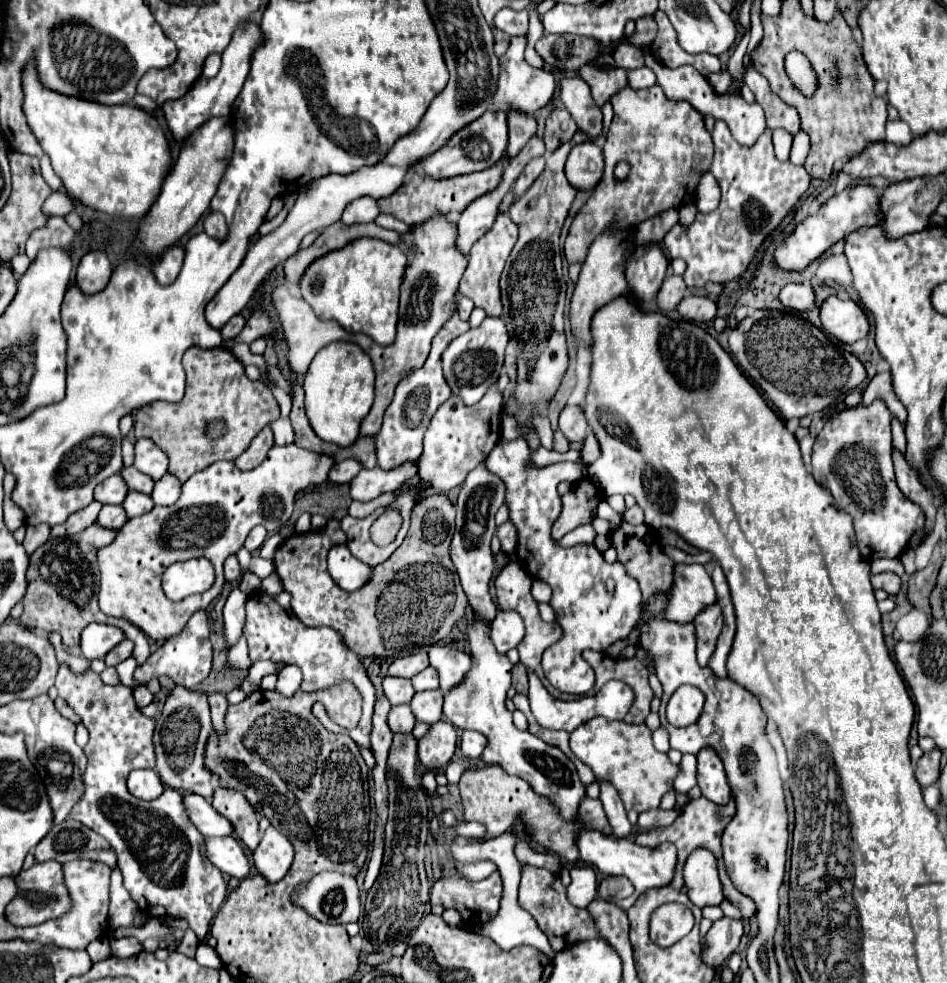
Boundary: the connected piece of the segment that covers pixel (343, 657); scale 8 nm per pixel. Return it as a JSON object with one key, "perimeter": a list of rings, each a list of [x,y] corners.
{"perimeter":[[[257,591],[249,595],[247,599],[247,623],[243,629],[243,635],[247,637],[249,643],[249,657],[251,661],[275,661],[283,665],[295,665],[303,673],[303,691],[315,691],[321,687],[331,685],[333,681],[339,679],[351,679],[361,695],[363,695],[363,715],[361,721],[355,729],[347,731],[349,737],[357,745],[363,745],[369,749],[369,733],[371,733],[371,715],[373,715],[373,705],[375,705],[375,687],[371,679],[367,677],[367,671],[361,663],[361,659],[351,653],[341,639],[341,633],[335,631],[333,627],[307,627],[303,625],[293,613],[281,609],[269,595],[263,591]]]}

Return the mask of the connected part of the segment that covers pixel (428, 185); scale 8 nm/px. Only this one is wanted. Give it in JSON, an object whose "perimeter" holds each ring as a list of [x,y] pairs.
{"perimeter":[[[509,155],[501,157],[501,163],[495,163],[493,167],[485,169],[485,171],[477,171],[471,175],[459,175],[459,177],[451,177],[451,179],[441,179],[435,181],[427,175],[407,175],[405,183],[401,185],[401,191],[395,191],[393,195],[379,199],[379,207],[383,213],[391,213],[397,219],[405,221],[407,225],[421,225],[427,219],[431,219],[437,213],[451,213],[451,211],[463,211],[469,203],[473,203],[477,197],[493,191],[501,179],[503,179],[503,171],[505,171],[505,163],[509,161]]]}

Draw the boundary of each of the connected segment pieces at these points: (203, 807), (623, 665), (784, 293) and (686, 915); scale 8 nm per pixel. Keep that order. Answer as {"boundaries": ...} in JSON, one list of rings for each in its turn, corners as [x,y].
{"boundaries":[[[[185,795],[185,807],[189,813],[189,819],[193,821],[193,825],[205,835],[213,835],[213,837],[225,837],[233,833],[233,825],[219,815],[209,801],[205,801],[199,795]]],[[[583,651],[585,661],[595,669],[595,688],[601,688],[609,679],[619,679],[633,687],[635,691],[635,703],[629,709],[625,723],[643,723],[649,715],[649,703],[653,699],[653,691],[649,687],[649,669],[637,659],[623,659],[623,657],[611,657],[603,651]]],[[[789,283],[781,289],[779,293],[781,303],[787,309],[795,309],[795,311],[807,311],[815,305],[815,291],[811,285],[803,285],[803,283]]],[[[669,903],[651,915],[651,941],[659,947],[671,947],[693,929],[693,913],[681,903]]]]}

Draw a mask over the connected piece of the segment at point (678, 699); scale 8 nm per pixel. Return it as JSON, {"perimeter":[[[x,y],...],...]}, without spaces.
{"perimeter":[[[683,685],[669,699],[666,717],[676,727],[693,725],[701,717],[703,703],[705,703],[703,691],[691,685]]]}

